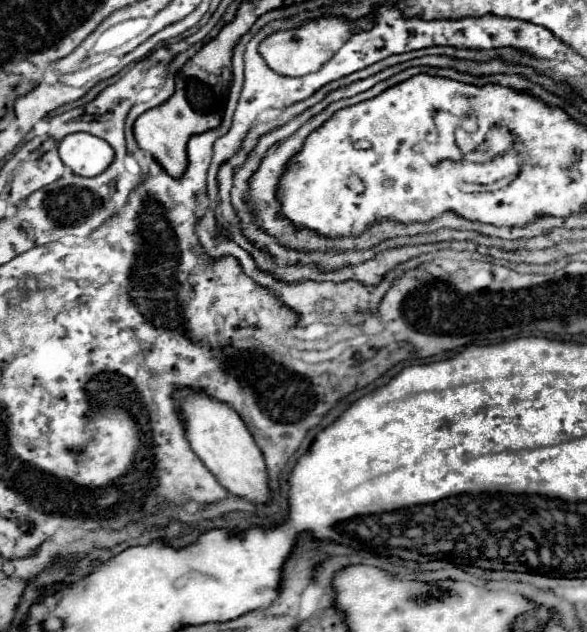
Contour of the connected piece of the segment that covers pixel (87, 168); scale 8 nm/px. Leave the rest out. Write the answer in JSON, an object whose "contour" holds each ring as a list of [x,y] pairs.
{"contour":[[[71,133],[59,143],[59,157],[75,175],[95,177],[111,165],[115,151],[91,133]]]}

